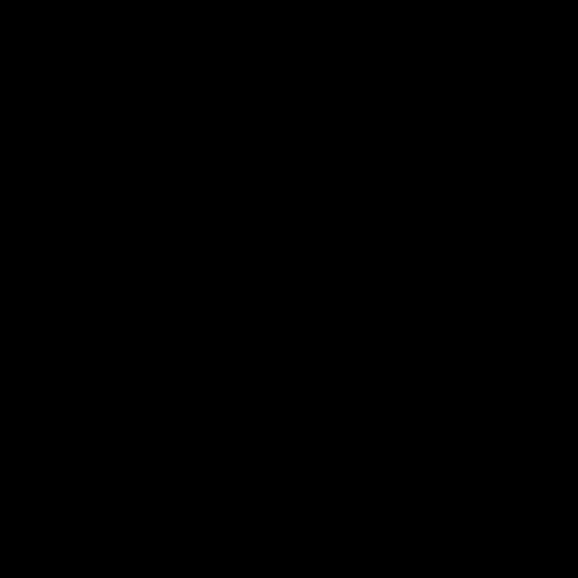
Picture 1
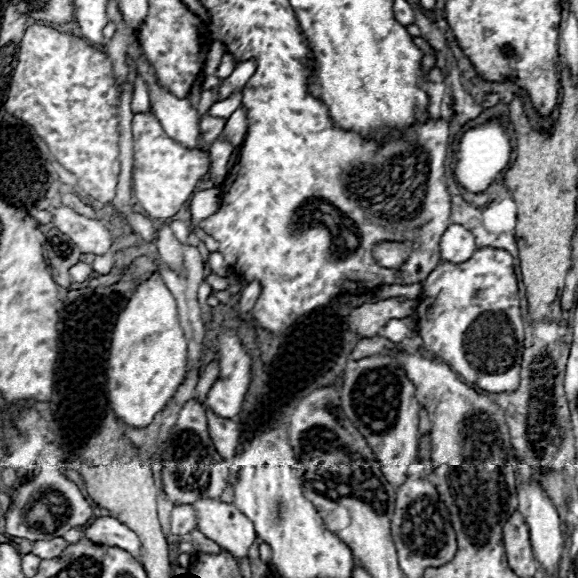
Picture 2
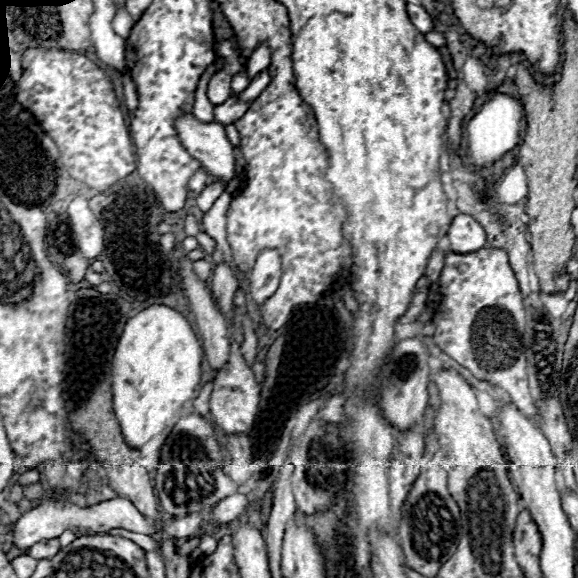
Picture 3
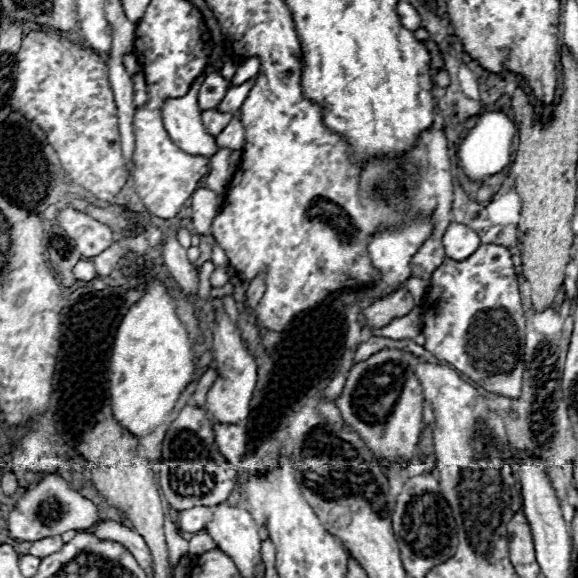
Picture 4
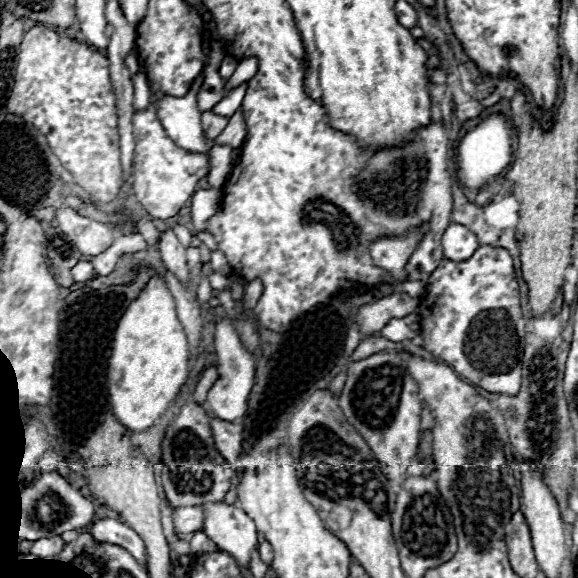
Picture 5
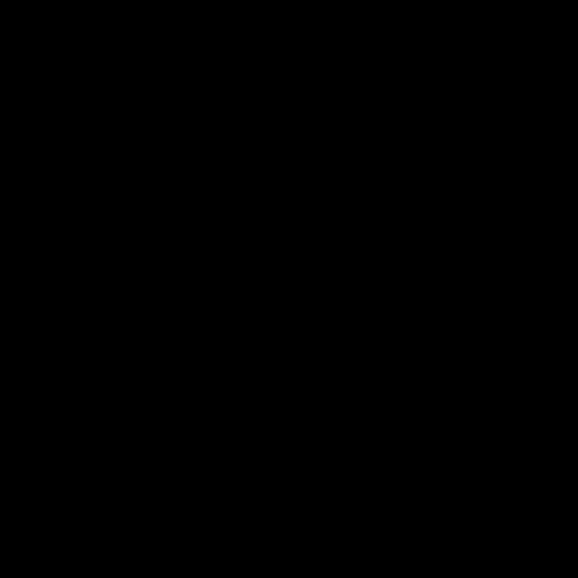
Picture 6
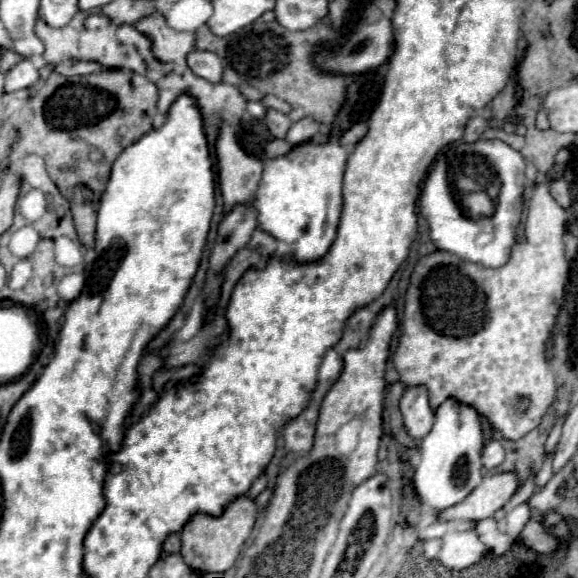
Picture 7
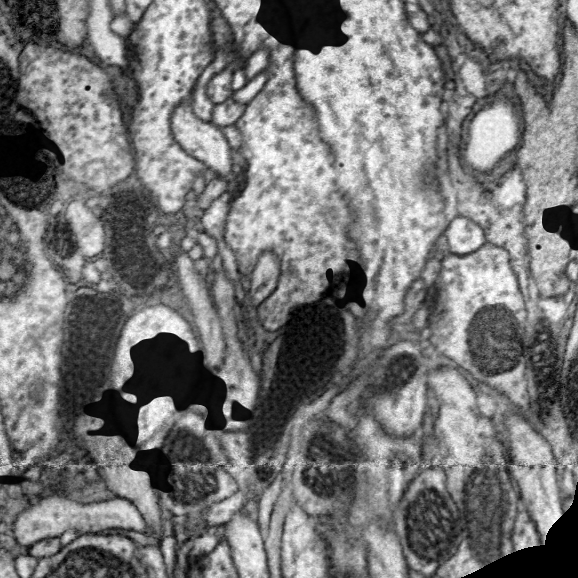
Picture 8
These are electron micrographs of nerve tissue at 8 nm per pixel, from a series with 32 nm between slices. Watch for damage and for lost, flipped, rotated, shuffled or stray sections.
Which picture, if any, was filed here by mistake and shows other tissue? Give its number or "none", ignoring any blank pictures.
7

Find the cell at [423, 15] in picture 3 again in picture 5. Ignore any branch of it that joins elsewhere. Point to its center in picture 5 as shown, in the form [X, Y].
[407, 17]

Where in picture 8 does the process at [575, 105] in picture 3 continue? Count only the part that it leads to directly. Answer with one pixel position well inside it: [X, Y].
[552, 153]

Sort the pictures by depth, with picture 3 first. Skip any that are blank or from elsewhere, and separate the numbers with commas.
3, 8, 4, 5, 2

